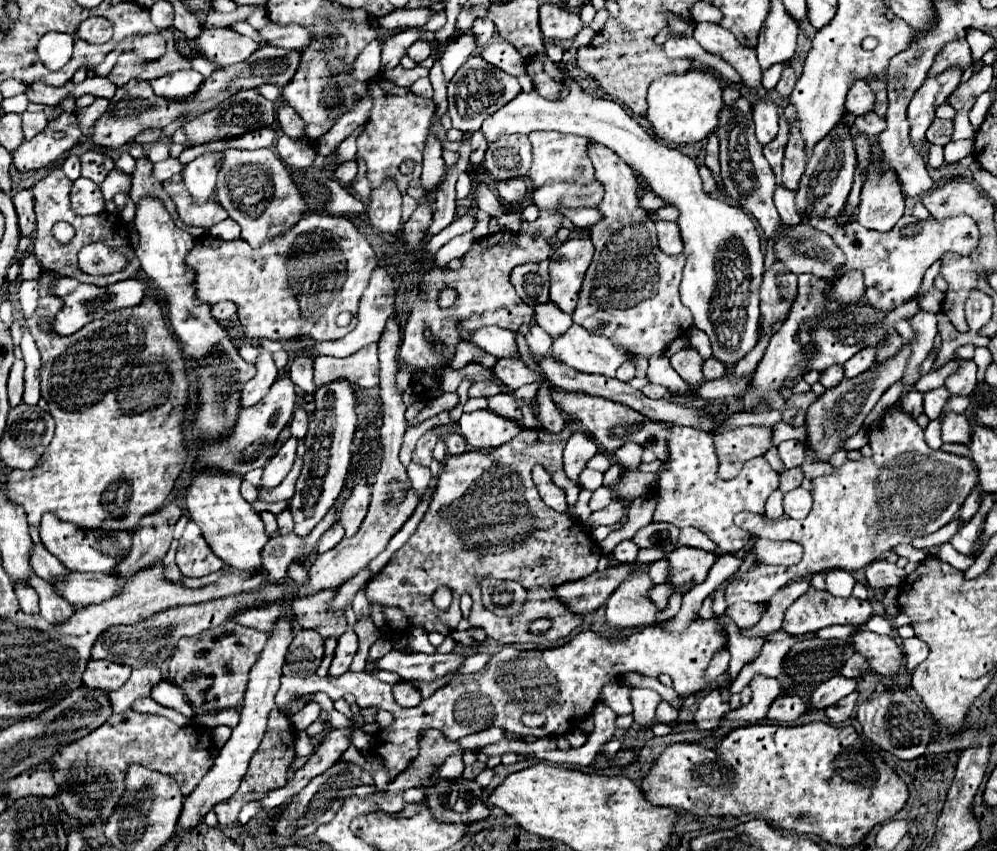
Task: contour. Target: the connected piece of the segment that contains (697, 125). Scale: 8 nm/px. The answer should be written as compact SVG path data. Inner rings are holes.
M686 71L682 75L666 75L656 79L648 89L646 111L654 137L678 145L702 141L710 131L716 129L716 117L722 107L722 87L724 83L720 79L702 71Z

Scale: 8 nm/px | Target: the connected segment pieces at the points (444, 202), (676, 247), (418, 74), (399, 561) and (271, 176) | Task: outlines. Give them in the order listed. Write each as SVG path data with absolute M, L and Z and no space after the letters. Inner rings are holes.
M464 141L464 145L460 147L460 161L456 163L456 167L450 167L444 175L444 183L440 185L440 191L436 193L436 207L434 207L434 221L432 227L428 229L428 235L436 235L440 233L444 227L448 227L454 217L456 217L456 179L460 173L464 173L468 169L468 155L470 155L470 145L468 141Z
M658 221L656 223L656 231L658 231L658 245L666 255L678 255L682 253L682 239L680 239L680 229L676 227L676 223L670 221Z
M398 65L393 69L384 70L383 76L401 87L409 88L418 79L428 77L429 71L429 69L420 65L413 69L404 69L401 65Z
M566 423L560 433L548 429L522 429L518 437L496 449L468 451L450 457L442 465L432 503L416 533L394 553L390 563L366 583L364 593L368 601L400 607L410 625L422 625L426 631L450 635L458 625L460 595L468 593L474 601L468 623L472 627L482 627L486 635L498 643L546 645L566 637L582 623L582 617L560 603L552 589L560 583L592 575L602 551L598 543L590 539L584 523L570 513L552 513L552 509L542 503L540 495L532 493L528 483L532 483L530 471L536 463L550 467L560 465L560 473L564 473L562 451L570 435L570 423ZM494 481L514 485L492 489L492 485L496 487ZM486 577L510 579L526 587L530 593L522 611L511 617L498 617L488 611L480 595L480 581ZM440 585L450 587L454 593L448 611L440 611L432 603L432 593ZM537 619L550 619L552 627L545 633L528 633L530 623Z
M274 149L224 151L214 195L226 209L228 217L242 227L242 237L252 247L260 247L264 239L270 239L270 235L288 231L288 227L292 227L292 223L296 223L296 219L300 219L300 215L308 209L298 187L290 181L284 161L274 153Z

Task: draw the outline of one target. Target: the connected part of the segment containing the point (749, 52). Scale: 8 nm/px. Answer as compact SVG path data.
M698 23L694 39L706 51L732 65L740 73L742 85L754 91L762 89L762 71L760 65L756 63L756 51L740 45L730 31L726 31L716 23Z

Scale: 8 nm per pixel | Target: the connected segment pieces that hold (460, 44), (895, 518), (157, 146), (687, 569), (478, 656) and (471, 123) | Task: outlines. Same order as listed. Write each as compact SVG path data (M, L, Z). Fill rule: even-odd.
M472 33L454 37L448 41L444 53L440 55L440 65L444 71L444 79L446 83L452 79L452 75L464 65L464 61L472 55L474 51L474 41L472 41Z
M892 407L878 421L874 421L874 425L870 427L870 447L874 451L874 457L860 461L846 461L842 467L836 469L836 473L812 479L814 505L808 517L796 521L792 517L768 519L766 515L749 512L735 515L734 523L740 529L748 531L754 537L778 541L790 539L802 545L804 556L800 563L792 567L759 565L748 571L742 579L736 579L726 587L726 603L736 601L764 603L780 587L810 577L814 573L826 573L832 569L844 569L850 573L860 571L868 567L872 561L876 561L882 553L894 549L896 545L910 543L914 537L922 537L944 527L958 513L970 491L978 485L978 469L974 467L974 463L968 457L944 453L940 449L938 451L930 449L922 437L922 427L918 427L918 423L910 415L906 415L900 407Z
M158 141L158 143L154 143L152 147L146 147L146 157L150 157L152 163L158 163L158 161L168 159L168 157L170 157L170 147L168 147L168 143Z
M682 545L668 559L672 563L674 589L684 593L684 585L694 587L696 583L702 583L706 579L710 567L716 561L716 555L696 549L696 547Z
M474 653L474 655L470 655L470 657L466 659L466 663L458 669L458 673L474 673L474 671L480 671L490 657L492 657L490 653Z
M488 65L488 71L480 71L480 69L468 71L466 67L460 69L460 71L454 75L454 79L448 83L448 115L450 115L450 119L452 119L452 127L456 127L456 129L460 129L460 131L478 131L480 125L482 125L482 121L484 121L486 117L490 117L494 111L498 111L504 103L512 101L518 93L520 93L520 83L516 81L516 77L500 71L498 67Z

